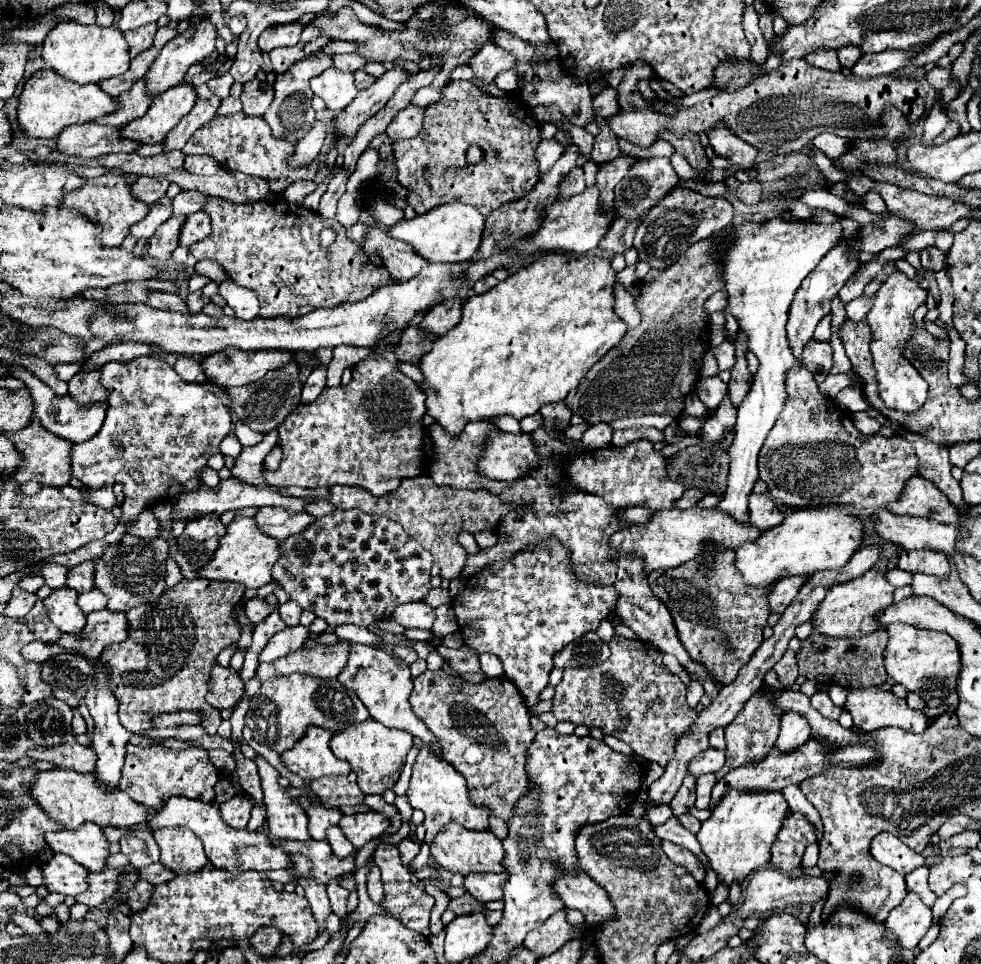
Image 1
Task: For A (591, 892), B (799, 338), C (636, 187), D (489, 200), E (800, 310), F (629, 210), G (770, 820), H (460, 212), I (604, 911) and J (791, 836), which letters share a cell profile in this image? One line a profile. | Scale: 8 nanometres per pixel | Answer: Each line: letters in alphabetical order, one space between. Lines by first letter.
A I
B E
C F
D
G
H
J

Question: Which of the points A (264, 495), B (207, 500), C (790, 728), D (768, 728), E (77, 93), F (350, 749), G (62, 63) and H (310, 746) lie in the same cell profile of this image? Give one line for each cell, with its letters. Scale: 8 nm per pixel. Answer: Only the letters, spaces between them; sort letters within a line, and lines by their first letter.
A B
C
D
E
F
G
H

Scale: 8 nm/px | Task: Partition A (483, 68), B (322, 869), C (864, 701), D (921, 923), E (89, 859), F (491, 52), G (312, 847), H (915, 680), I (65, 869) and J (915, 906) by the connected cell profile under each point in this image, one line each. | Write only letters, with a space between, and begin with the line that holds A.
A F
B G
C
D J
E
H
I

